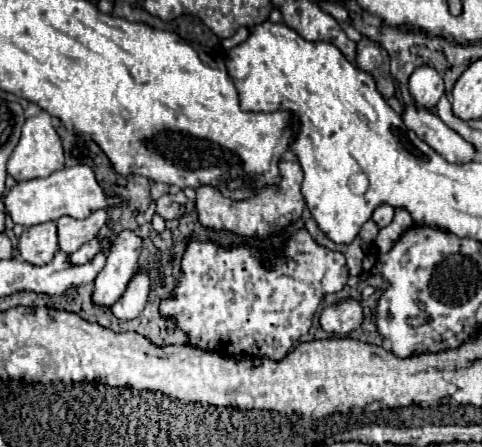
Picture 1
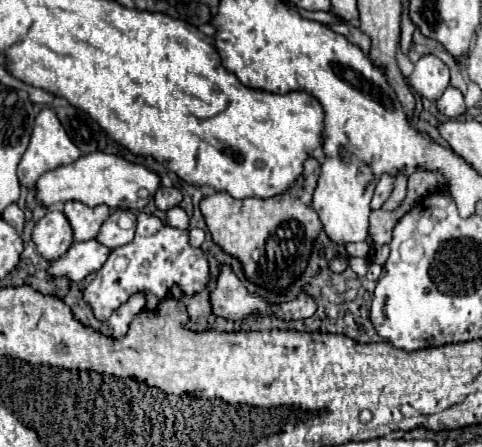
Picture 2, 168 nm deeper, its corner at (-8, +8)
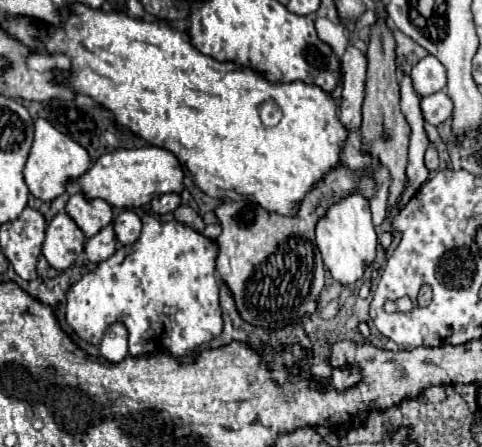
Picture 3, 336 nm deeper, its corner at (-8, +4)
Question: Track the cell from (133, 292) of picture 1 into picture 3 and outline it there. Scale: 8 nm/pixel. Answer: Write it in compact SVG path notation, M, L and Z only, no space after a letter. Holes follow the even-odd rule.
M116 322L108 328L100 342L100 356L108 362L120 362L128 356L128 330L122 322Z

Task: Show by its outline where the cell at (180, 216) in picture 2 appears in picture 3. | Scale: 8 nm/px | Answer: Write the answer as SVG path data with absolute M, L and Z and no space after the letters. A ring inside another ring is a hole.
M178 206L176 210L174 210L174 218L178 220L178 222L184 222L184 224L188 224L190 228L194 228L194 230L198 230L198 232L202 232L204 230L204 220L198 216L198 212L194 212L190 206Z

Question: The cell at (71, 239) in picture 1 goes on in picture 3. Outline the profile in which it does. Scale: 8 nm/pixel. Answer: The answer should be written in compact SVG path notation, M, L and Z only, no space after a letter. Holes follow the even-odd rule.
M82 192L70 196L66 204L66 214L78 224L86 238L98 234L104 226L112 222L112 206L106 200L88 200Z

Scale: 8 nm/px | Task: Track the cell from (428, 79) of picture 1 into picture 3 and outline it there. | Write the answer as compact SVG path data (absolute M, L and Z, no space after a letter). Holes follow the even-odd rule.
M428 54L412 68L412 84L418 96L428 96L446 88L446 70L442 62Z

